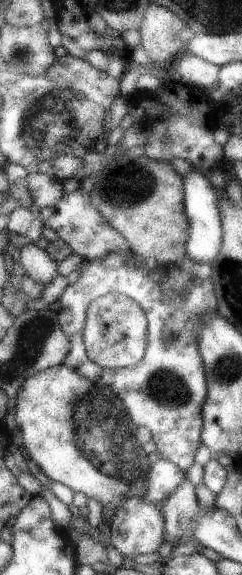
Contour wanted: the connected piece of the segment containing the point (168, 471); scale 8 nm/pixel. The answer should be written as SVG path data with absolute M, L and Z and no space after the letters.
M162 458L150 466L147 480L147 499L161 506L186 478L178 466Z

